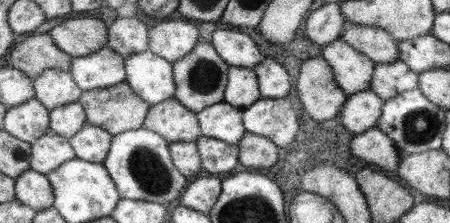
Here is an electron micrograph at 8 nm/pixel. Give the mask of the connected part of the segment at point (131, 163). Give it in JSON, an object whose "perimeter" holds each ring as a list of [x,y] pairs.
{"perimeter":[[[145,127],[114,135],[113,145],[103,162],[118,184],[122,199],[145,200],[167,205],[169,201],[182,197],[192,179],[188,179],[175,167],[170,142],[159,132]]]}

